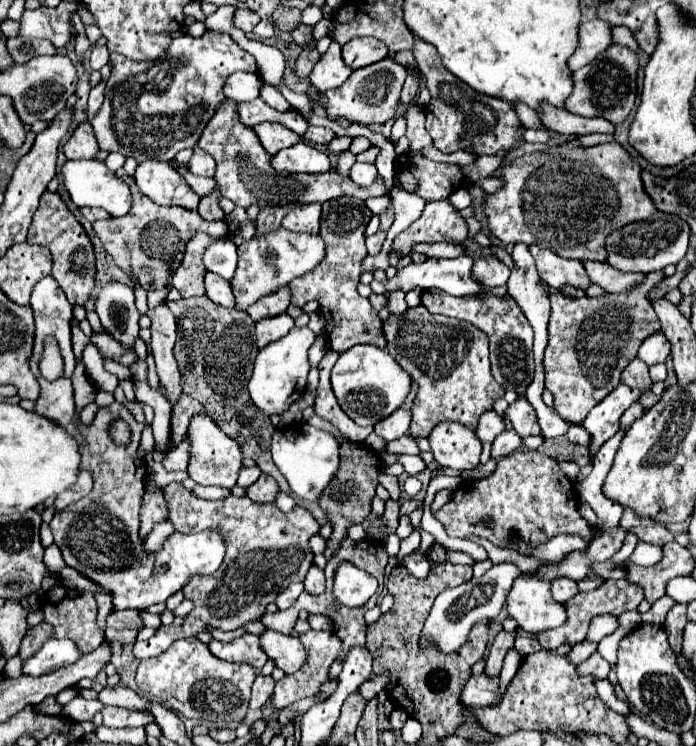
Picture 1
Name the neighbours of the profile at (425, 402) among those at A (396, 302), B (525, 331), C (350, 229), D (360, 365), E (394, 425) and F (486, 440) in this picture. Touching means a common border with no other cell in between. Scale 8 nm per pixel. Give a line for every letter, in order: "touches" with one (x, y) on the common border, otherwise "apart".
A: touches (400, 312)
B: touches (479, 330)
C: touches (384, 336)
D: touches (398, 364)
E: touches (410, 421)
F: touches (480, 416)

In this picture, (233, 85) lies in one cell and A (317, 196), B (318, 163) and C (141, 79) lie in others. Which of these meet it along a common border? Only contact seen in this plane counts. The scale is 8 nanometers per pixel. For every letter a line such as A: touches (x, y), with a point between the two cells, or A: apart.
A: touches (231, 99)
B: apart
C: touches (229, 75)

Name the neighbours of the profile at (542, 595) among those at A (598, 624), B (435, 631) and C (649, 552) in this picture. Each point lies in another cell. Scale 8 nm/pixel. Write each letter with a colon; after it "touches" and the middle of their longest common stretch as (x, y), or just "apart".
A: apart
B: touches (509, 591)
C: apart

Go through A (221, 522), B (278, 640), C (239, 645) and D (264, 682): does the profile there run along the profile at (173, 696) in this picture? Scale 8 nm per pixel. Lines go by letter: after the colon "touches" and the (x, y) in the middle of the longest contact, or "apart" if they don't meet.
A: touches (168, 648)
B: apart
C: touches (230, 661)
D: touches (250, 689)

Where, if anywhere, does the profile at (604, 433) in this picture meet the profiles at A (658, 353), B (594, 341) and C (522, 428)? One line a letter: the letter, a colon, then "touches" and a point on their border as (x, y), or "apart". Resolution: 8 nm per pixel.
A: apart
B: touches (599, 403)
C: apart

